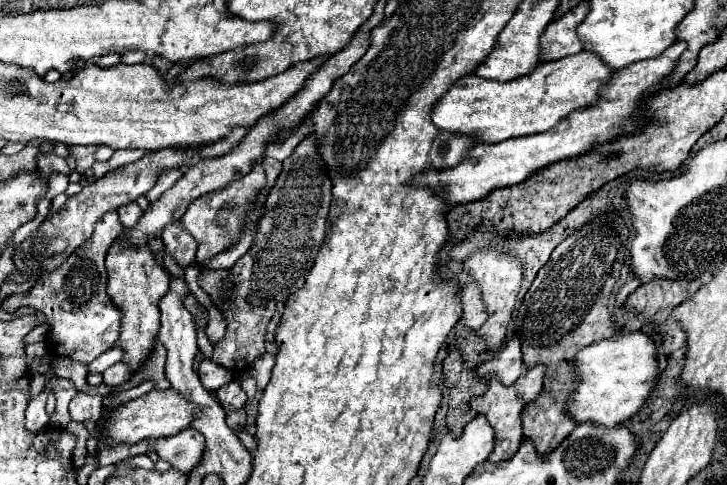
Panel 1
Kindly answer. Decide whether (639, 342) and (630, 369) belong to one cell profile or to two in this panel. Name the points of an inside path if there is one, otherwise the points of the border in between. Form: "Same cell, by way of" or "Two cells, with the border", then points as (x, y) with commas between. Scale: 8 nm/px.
Same cell, by way of (630, 355)

